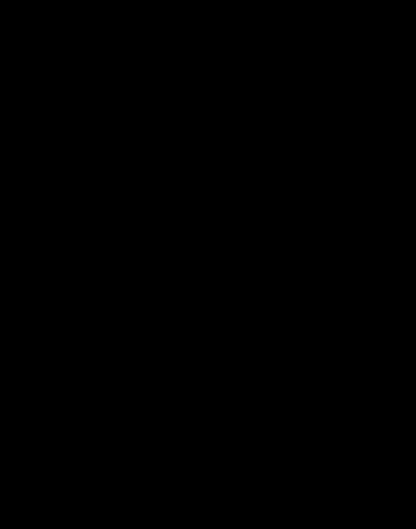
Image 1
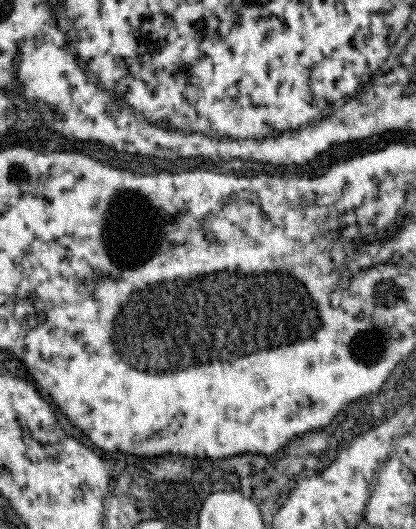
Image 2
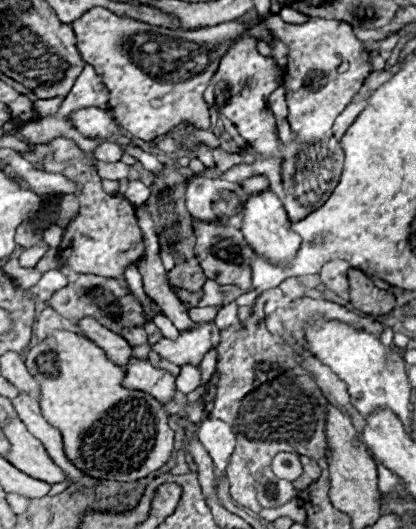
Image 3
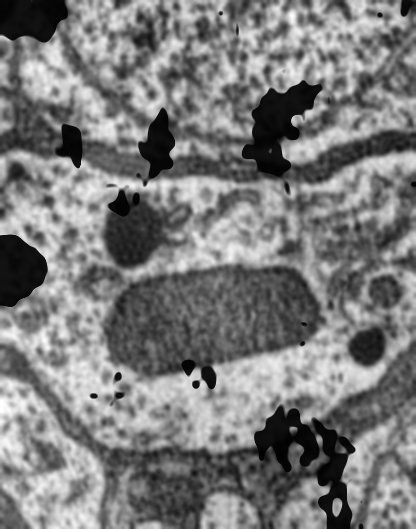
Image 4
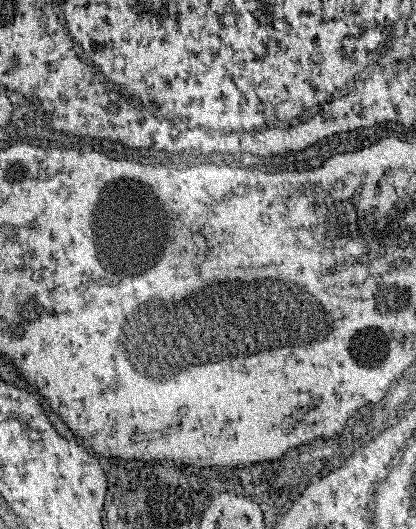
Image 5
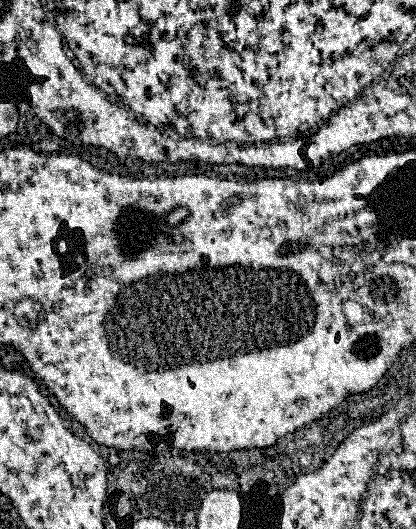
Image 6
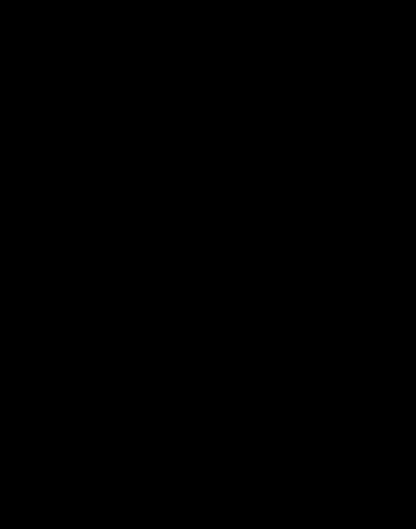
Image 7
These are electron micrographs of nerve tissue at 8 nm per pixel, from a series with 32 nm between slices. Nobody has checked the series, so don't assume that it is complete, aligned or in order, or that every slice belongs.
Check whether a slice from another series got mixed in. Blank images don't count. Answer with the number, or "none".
3

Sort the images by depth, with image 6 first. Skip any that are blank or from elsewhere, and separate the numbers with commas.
6, 4, 2, 5

